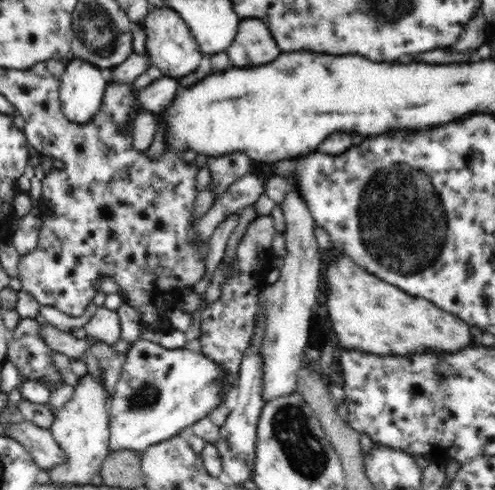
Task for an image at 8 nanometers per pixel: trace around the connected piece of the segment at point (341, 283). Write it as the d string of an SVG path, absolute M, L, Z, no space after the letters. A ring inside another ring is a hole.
M336 255L326 266L326 308L340 346L376 355L411 355L418 353L455 353L466 345L474 345L470 325L455 314L436 306L426 298L415 297L392 283L388 284L364 268L360 268L349 256Z

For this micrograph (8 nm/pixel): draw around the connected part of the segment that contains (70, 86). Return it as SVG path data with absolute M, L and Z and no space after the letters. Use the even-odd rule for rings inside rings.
M74 57L65 66L59 90L62 113L68 120L84 124L100 108L110 81L110 69Z

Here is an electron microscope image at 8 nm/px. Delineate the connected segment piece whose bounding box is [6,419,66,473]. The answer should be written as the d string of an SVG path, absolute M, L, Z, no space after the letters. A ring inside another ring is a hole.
M24 419L20 424L6 426L6 436L17 440L26 448L31 458L38 464L41 473L66 462L66 456L50 429L40 428Z

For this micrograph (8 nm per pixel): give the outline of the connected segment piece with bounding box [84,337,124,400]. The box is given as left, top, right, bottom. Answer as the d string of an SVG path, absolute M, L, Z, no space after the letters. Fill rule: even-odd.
M93 337L92 339L94 344L84 354L87 372L93 375L94 381L102 383L111 400L116 391L116 384L120 381L124 358L112 345Z

